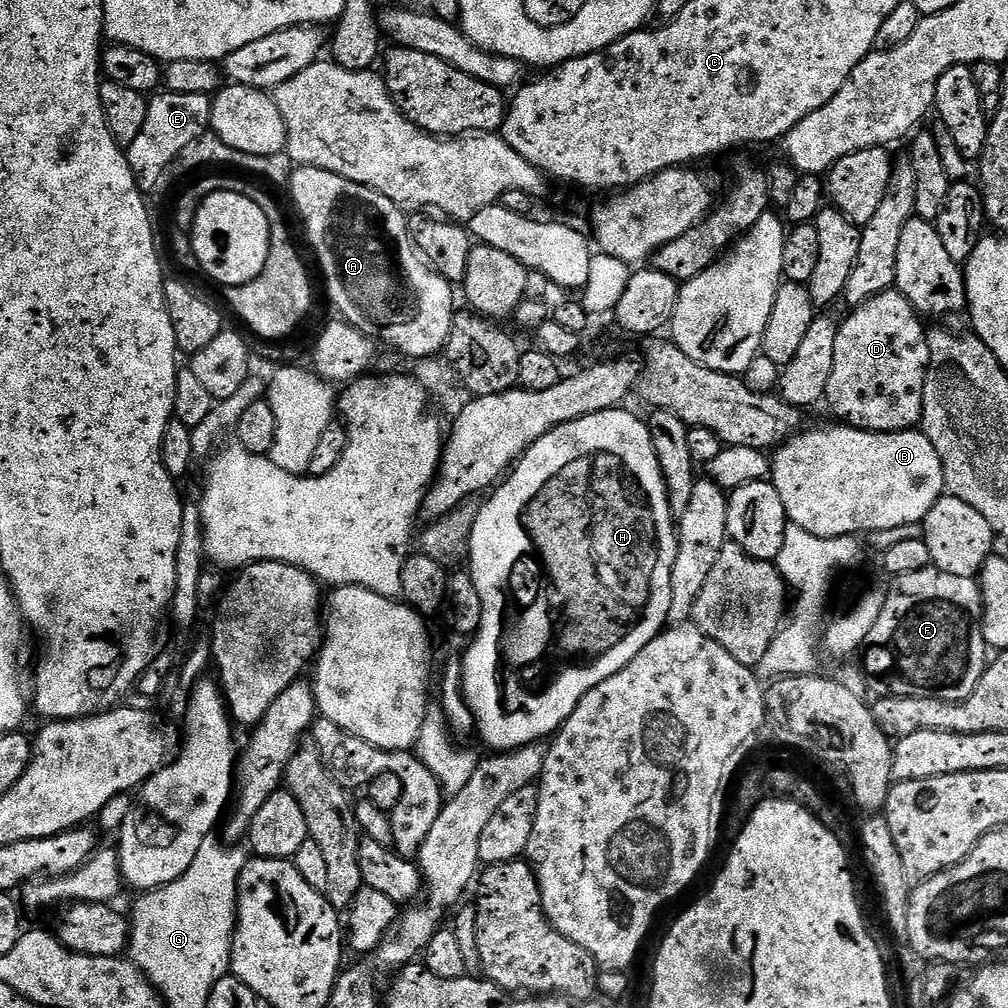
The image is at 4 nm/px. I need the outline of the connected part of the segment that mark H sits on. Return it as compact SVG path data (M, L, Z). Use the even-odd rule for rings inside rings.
M621 406L602 410L598 414L590 414L586 418L578 418L574 422L552 428L523 452L503 483L487 497L489 500L479 505L466 560L472 563L470 571L474 586L478 586L478 598L482 598L482 618L480 629L471 637L472 645L468 653L462 656L462 667L464 696L472 708L478 733L492 747L489 749L510 752L513 748L525 748L527 744L555 737L570 714L574 714L578 702L586 698L594 686L606 682L606 678L625 668L668 624L672 601L670 574L676 557L678 528L668 505L668 491L660 463L654 454L648 425L626 409Z

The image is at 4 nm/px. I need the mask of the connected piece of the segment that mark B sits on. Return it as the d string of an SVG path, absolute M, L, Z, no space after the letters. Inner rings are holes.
M843 422L820 426L820 444L816 444L816 460L808 460L808 476L770 476L770 483L778 490L789 521L824 539L920 524L946 492L938 450L923 430L867 432Z

